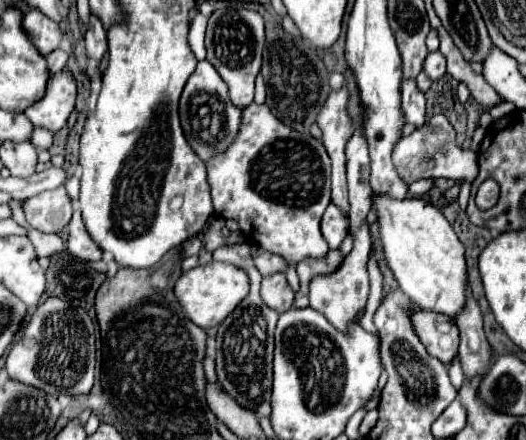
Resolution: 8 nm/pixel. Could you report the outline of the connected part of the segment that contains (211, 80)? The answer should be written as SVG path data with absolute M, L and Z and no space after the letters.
M200 61L180 97L180 125L184 129L186 141L202 161L210 161L214 155L220 155L226 151L226 147L230 147L230 143L234 143L242 123L242 111L244 109L230 103L228 87L218 71L208 61Z

